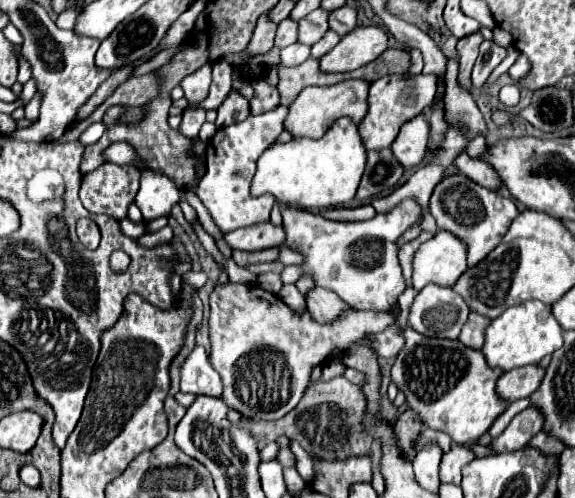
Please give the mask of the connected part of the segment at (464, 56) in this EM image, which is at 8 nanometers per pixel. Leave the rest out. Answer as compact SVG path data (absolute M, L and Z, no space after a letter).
M476 31L476 35L466 35L464 39L458 39L458 55L460 55L460 75L458 81L462 83L464 89L470 87L470 73L472 65L478 57L478 45L484 41L482 33Z

